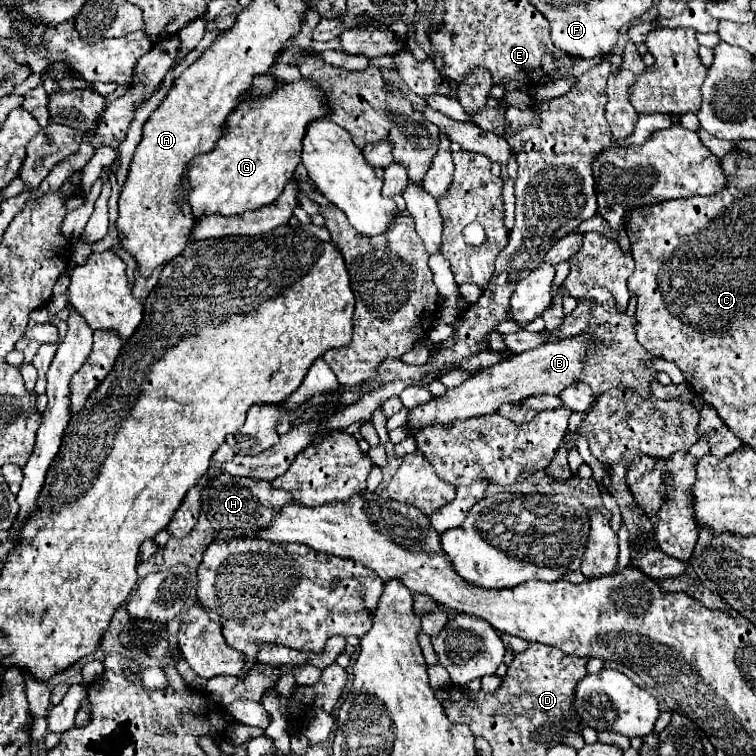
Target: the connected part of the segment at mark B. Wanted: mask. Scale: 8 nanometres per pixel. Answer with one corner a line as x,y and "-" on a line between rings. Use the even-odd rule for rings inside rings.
576,335
562,341
548,341
536,349
518,353
494,367
478,371
476,375
466,379
460,387
448,389
442,397
436,397
412,409
408,427
412,431
420,431
434,423
450,423
454,419
470,419
470,417
496,413
502,403
518,403
532,395
540,395
540,393
560,395
560,391
576,383
578,375
582,373
582,359
586,355
586,345
588,345
584,341
588,341
584,339
584,335

